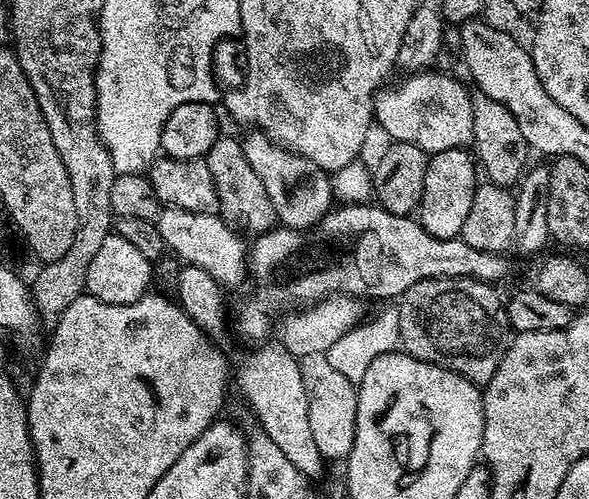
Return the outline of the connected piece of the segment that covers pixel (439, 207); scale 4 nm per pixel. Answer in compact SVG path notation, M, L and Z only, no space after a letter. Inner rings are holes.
M466 148L446 149L428 156L425 167L425 187L421 191L421 203L417 210L420 225L437 239L459 237L461 227L469 216L477 184L477 161Z

